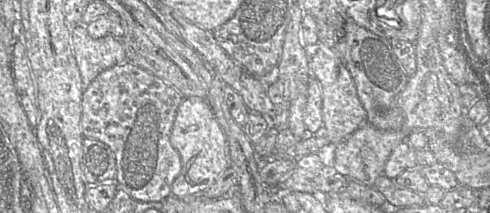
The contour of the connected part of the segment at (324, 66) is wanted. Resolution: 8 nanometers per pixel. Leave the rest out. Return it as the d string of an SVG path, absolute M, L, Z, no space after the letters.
M319 43L314 46L305 46L310 70L313 78L317 78L322 91L323 126L317 133L323 133L332 144L338 144L355 130L367 123L367 113L362 106L353 78L337 56L334 49Z

